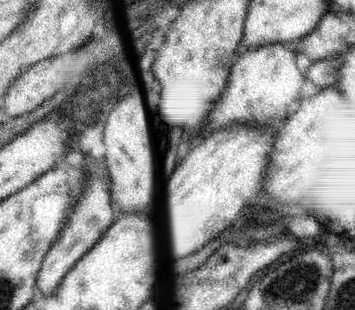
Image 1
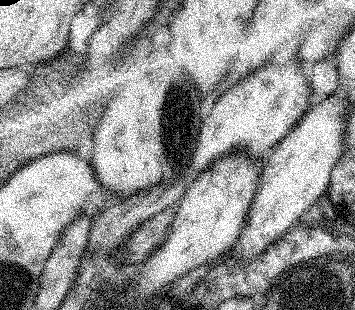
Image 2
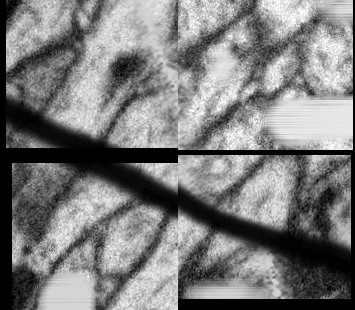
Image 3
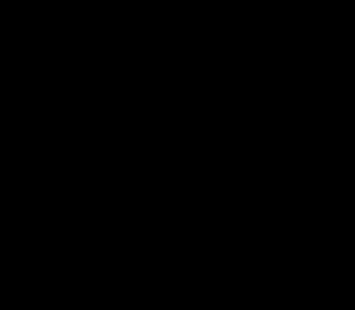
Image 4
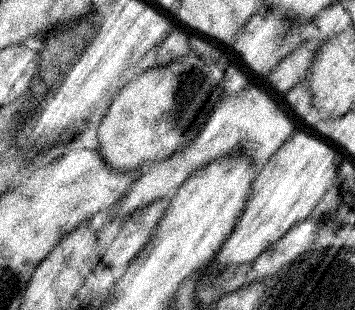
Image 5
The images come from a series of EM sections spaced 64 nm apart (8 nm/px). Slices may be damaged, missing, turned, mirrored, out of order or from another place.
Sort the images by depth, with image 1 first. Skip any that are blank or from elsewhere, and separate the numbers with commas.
1, 2, 5, 3

